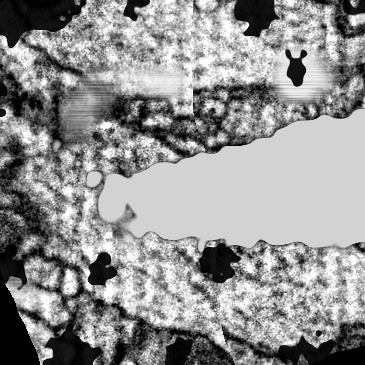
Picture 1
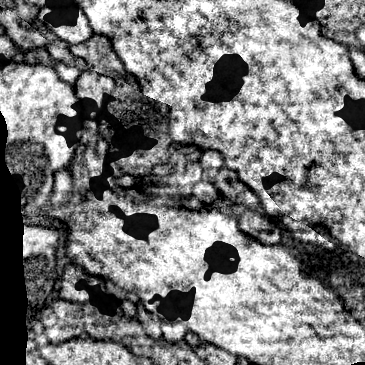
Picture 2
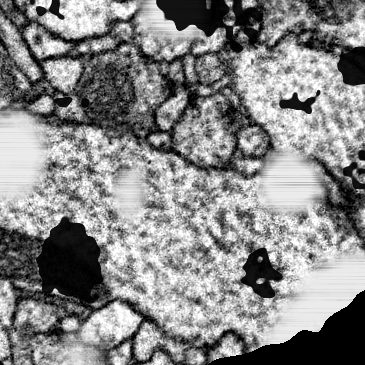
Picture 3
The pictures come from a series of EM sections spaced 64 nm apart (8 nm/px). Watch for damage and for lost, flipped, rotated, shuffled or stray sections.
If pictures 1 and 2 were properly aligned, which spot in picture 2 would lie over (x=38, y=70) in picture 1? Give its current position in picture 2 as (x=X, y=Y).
(x=360, y=302)

